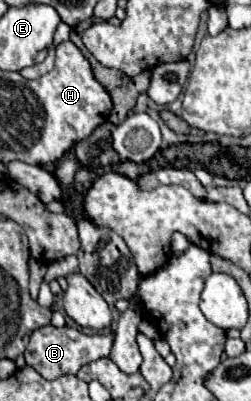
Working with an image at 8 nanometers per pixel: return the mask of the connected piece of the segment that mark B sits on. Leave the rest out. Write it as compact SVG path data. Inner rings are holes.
M50 324L50 326L42 326L32 332L26 352L24 352L24 358L26 358L26 364L32 366L42 378L54 380L64 374L76 374L80 370L80 366L108 356L112 340L114 340L114 334L88 336L88 334L84 334L76 328L70 328L70 326L56 328Z

